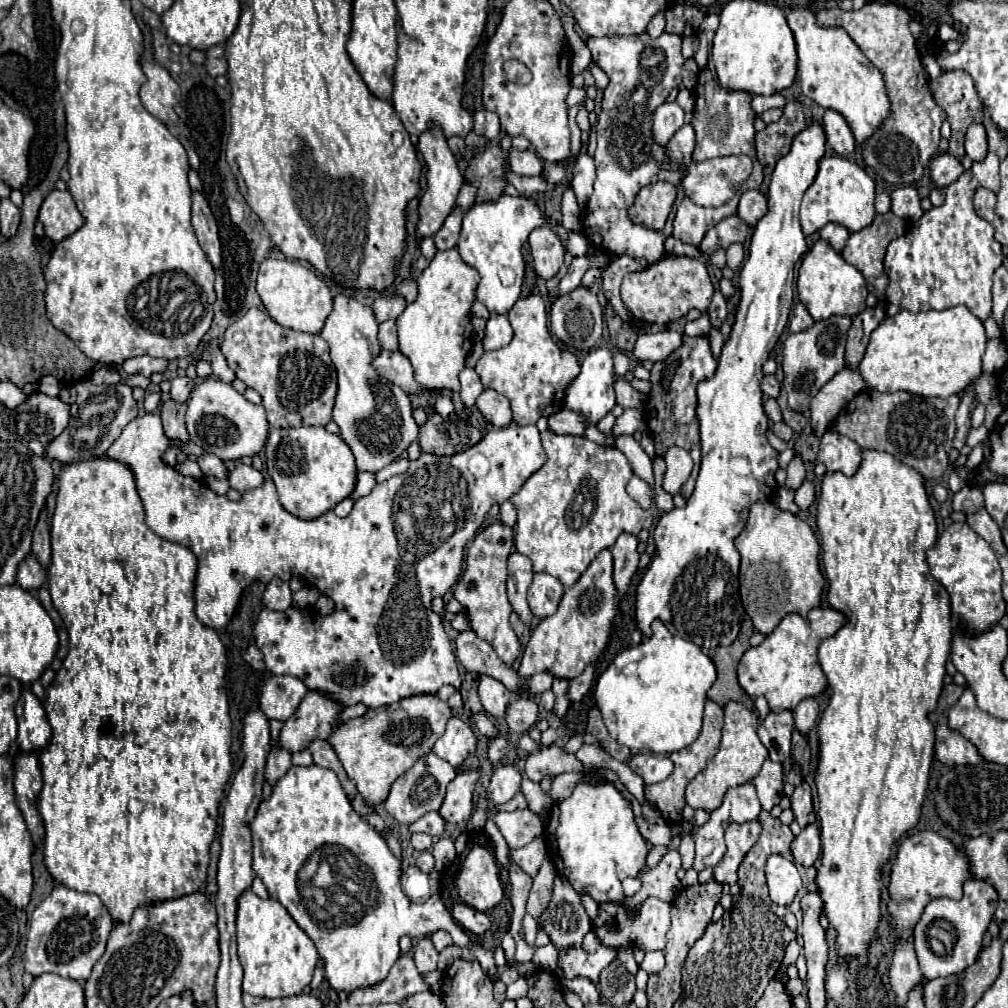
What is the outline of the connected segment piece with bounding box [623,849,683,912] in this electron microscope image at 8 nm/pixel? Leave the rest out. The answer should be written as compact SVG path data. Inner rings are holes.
M673 849L668 862L659 862L655 870L645 872L645 874L639 876L641 884L643 884L641 890L635 896L625 898L623 906L627 910L635 912L635 910L639 910L643 900L649 898L649 896L657 896L657 898L663 898L663 900L673 900L675 894L679 894L679 890L683 890L683 886L677 878L679 868L681 868L681 856L676 849Z

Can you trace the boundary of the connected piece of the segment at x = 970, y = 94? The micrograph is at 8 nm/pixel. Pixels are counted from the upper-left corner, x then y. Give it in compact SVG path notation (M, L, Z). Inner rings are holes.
M963 70L943 72L939 78L929 82L935 102L945 110L947 122L951 124L949 154L965 158L963 138L971 122L983 122L983 104L975 92L973 78Z

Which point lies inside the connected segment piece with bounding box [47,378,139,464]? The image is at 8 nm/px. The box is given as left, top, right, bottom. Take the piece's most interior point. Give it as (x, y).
(99, 414)

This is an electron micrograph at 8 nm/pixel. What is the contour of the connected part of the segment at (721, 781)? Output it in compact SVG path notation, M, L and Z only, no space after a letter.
M729 702L725 706L725 726L723 726L721 746L719 746L715 758L707 764L707 768L703 772L699 772L687 786L685 796L687 796L687 804L693 810L703 808L707 812L713 812L715 808L721 806L721 800L729 788L741 786L759 774L761 764L765 762L765 758L769 754L757 736L757 724L759 724L759 718L755 716L755 712L747 710L743 704Z

